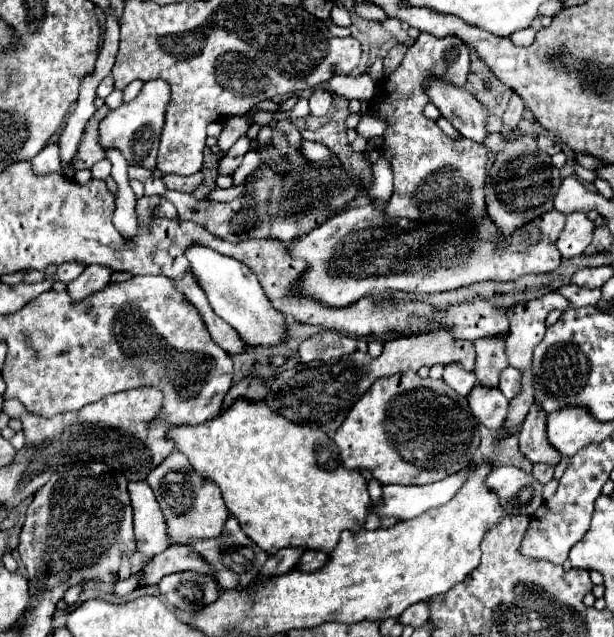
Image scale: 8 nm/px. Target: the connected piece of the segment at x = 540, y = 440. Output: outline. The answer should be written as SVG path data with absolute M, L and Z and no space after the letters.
M531 406L525 418L525 424L521 426L521 432L519 432L519 448L533 464L557 466L563 460L563 456L547 440L545 418L547 414L541 414L537 406Z

